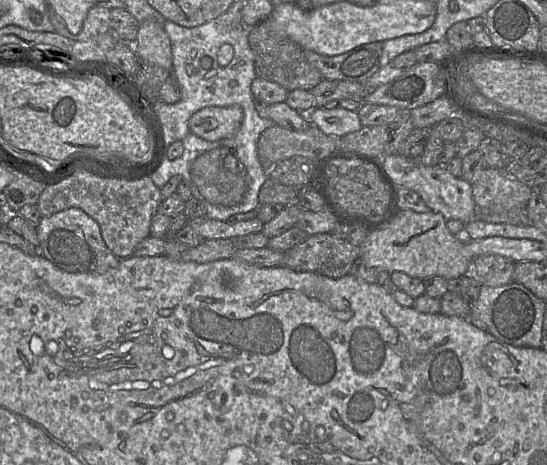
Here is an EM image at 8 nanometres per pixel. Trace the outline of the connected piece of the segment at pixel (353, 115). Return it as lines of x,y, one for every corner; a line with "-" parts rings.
315,107
308,114
309,122
329,136
342,137
362,128
357,111

